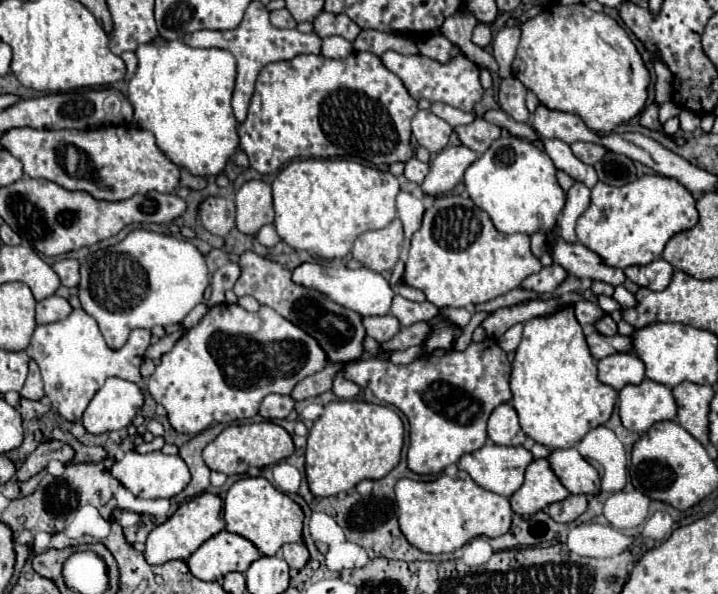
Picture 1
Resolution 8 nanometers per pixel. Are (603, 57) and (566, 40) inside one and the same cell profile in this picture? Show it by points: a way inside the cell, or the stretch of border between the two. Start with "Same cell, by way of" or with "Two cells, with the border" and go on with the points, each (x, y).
Same cell, by way of (592, 44), (578, 48)

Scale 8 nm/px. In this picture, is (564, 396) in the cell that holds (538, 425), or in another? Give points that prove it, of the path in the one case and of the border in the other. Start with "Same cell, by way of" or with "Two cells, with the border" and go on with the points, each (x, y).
Same cell, by way of (560, 416)

